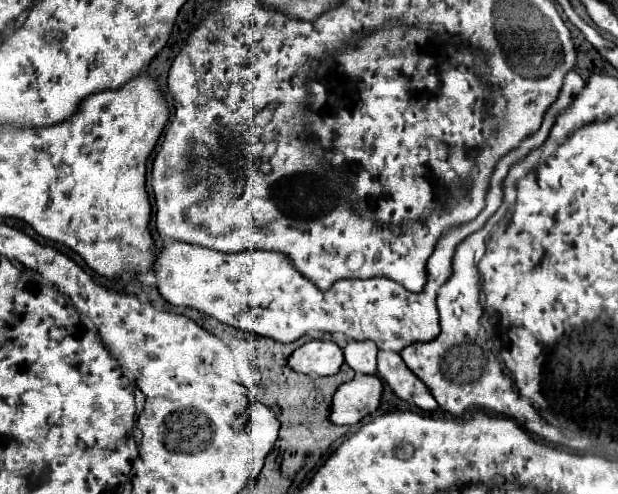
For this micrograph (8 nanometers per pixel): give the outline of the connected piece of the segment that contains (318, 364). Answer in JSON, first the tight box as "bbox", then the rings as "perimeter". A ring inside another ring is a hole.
{"bbox":[288,340,342,376],"perimeter":[[[312,340],[302,344],[288,360],[292,370],[310,376],[332,376],[340,370],[342,362],[342,350],[334,342],[326,340]]]}

